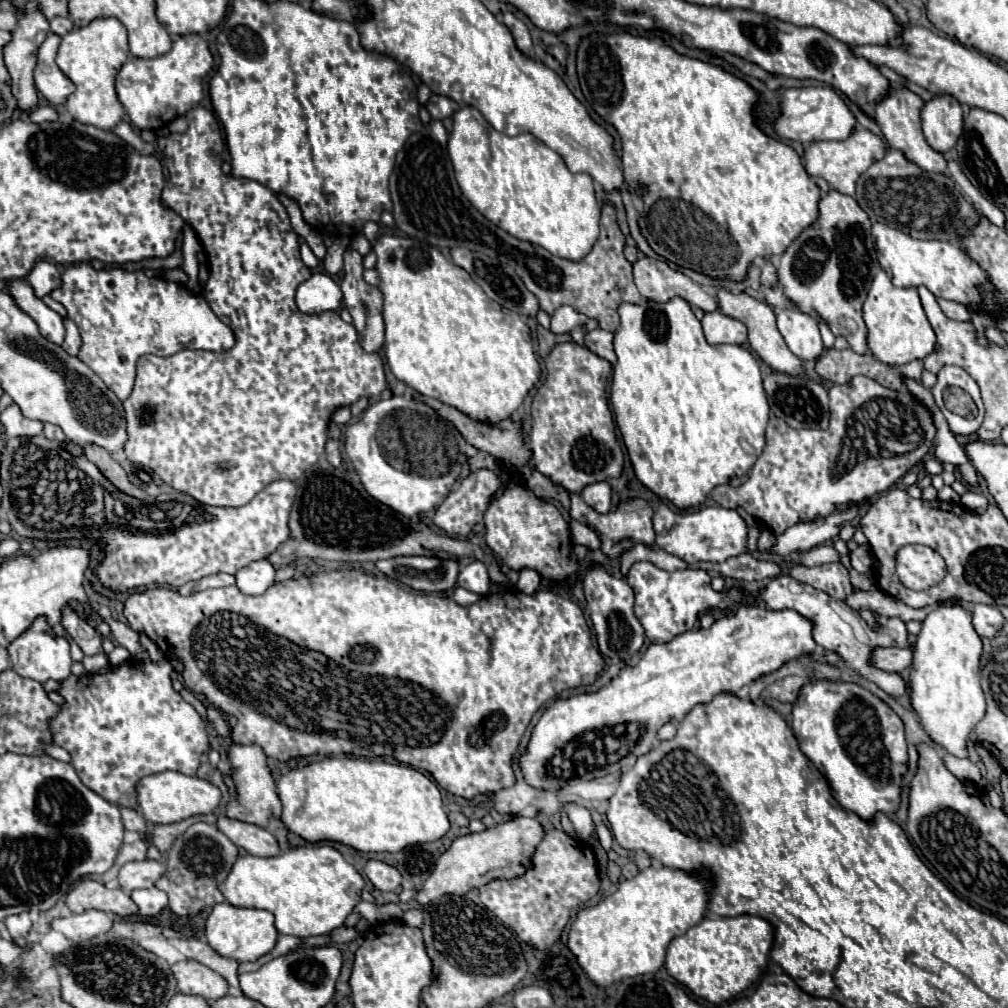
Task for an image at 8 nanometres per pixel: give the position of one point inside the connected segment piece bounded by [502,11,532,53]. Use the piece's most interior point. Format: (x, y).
(519, 30)

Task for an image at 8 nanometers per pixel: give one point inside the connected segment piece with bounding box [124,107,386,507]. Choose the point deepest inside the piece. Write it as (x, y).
(219, 427)

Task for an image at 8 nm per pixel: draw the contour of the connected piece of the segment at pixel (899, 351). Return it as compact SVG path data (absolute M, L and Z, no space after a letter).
M882 269L868 291L868 297L862 307L862 315L868 327L868 347L876 359L888 365L906 365L914 359L924 359L934 351L936 335L922 309L916 289L900 289L892 285L890 277Z

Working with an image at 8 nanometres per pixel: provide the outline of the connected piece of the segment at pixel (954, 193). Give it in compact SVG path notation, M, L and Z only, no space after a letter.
M890 149L884 159L860 175L856 183L856 201L872 221L882 221L914 239L938 239L958 243L982 221L982 215L962 195L960 187L946 173L922 173L918 165L906 161L904 153Z

